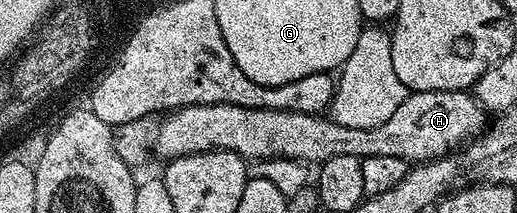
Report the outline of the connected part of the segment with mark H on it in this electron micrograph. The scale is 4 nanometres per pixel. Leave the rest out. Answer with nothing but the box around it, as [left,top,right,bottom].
[153,90,489,165]

